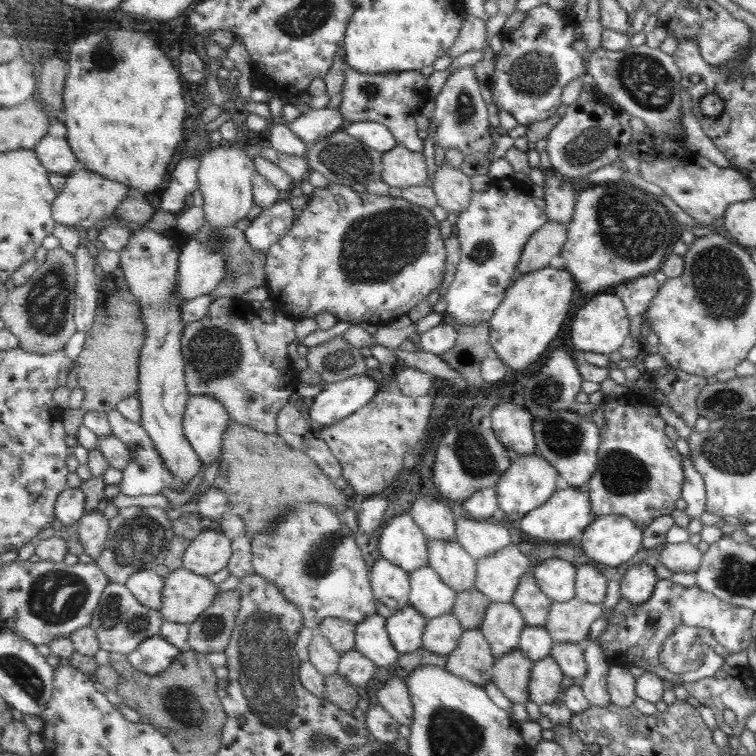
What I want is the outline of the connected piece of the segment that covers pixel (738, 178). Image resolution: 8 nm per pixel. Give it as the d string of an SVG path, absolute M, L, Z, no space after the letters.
M655 158L651 162L639 161L638 170L643 180L659 186L685 214L701 226L714 224L716 219L723 217L728 204L743 202L753 196L751 182L743 175L743 172L733 167L717 168L705 158L703 158L703 168L687 160L657 160Z

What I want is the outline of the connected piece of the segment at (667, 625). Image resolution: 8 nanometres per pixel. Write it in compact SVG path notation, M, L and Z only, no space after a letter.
M659 578L643 604L630 605L623 597L619 597L608 618L607 626L597 637L597 642L607 663L643 668L666 683L671 680L681 681L681 673L673 674L665 670L658 659L660 646L669 632L679 625L704 628L727 652L741 652L747 648L751 638L750 624L753 613L754 611L742 606L723 602L713 594L699 590L695 584L687 587L669 582L669 578Z

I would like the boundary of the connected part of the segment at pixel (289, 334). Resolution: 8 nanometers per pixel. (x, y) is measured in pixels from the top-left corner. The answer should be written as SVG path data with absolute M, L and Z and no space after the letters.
M240 298L215 299L202 319L187 324L182 338L191 396L208 394L224 403L233 421L267 434L277 433L278 414L300 383L287 352L287 346L298 338L296 321L276 309L274 321L263 322L250 302Z

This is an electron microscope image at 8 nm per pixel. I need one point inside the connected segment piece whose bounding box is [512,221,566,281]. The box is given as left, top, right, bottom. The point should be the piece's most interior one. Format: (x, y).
(545, 243)

